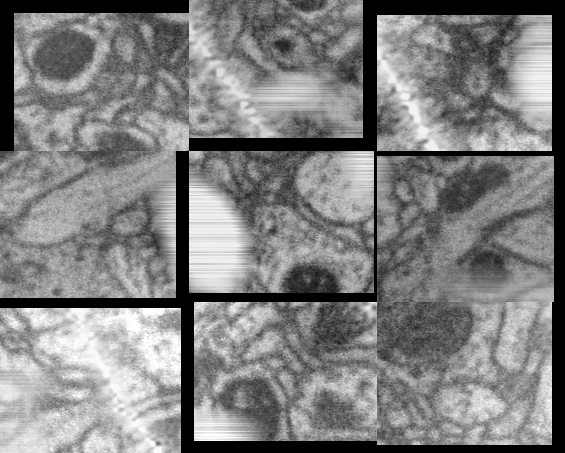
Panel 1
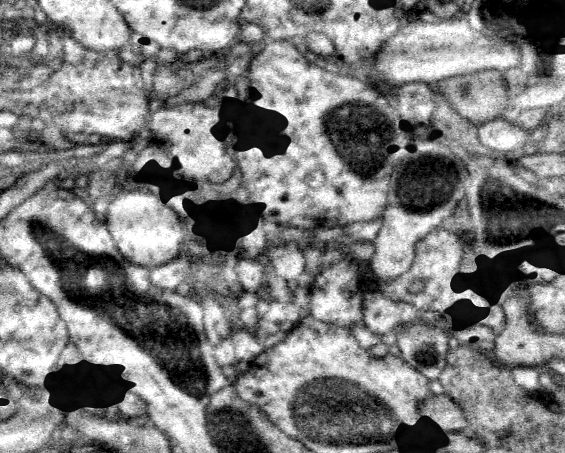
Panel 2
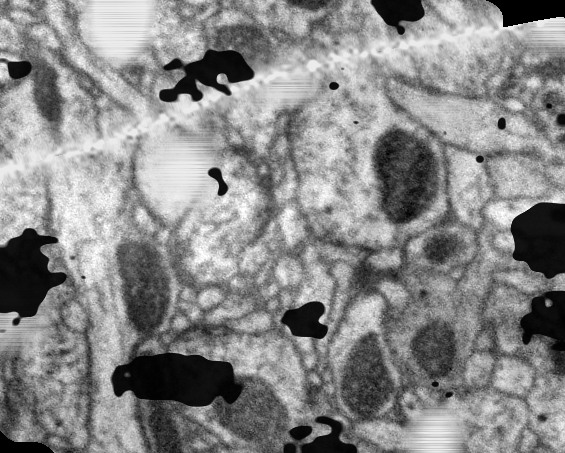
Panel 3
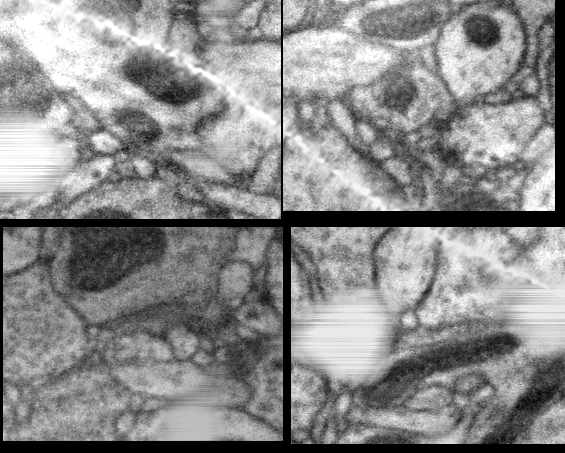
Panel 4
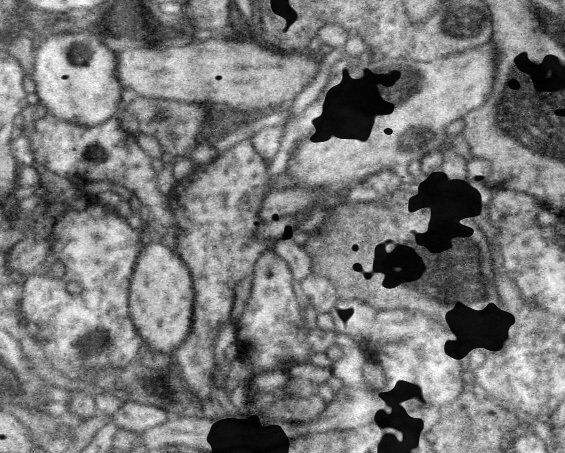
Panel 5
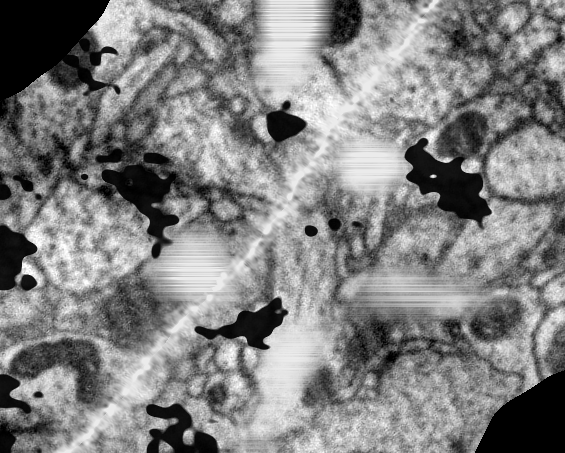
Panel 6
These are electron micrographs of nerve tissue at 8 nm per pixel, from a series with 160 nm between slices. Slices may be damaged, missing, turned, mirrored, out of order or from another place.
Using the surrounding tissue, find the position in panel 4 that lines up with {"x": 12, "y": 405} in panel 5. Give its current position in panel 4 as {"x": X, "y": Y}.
{"x": 551, "y": 391}

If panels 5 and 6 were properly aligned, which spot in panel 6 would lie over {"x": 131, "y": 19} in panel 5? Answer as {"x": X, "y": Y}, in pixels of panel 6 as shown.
{"x": 542, "y": 263}

